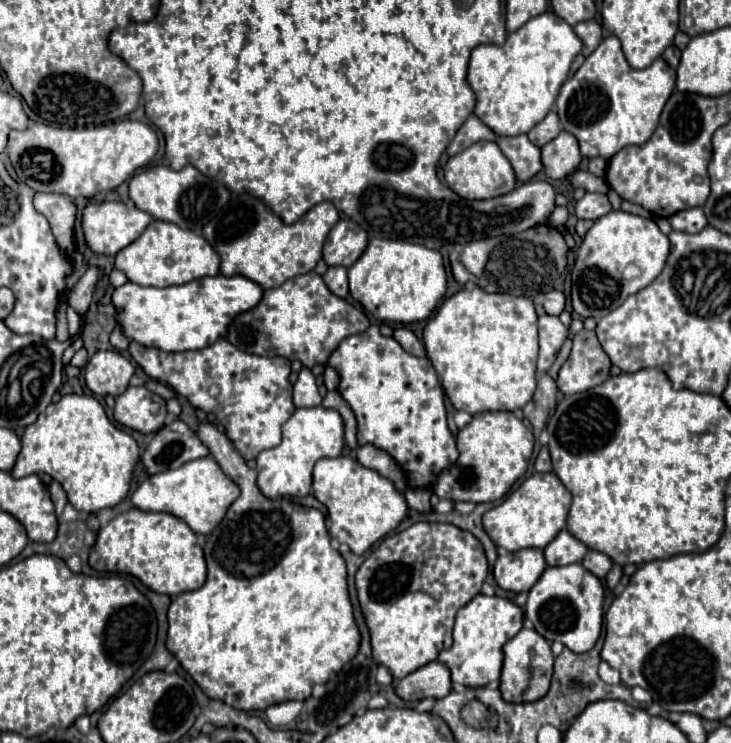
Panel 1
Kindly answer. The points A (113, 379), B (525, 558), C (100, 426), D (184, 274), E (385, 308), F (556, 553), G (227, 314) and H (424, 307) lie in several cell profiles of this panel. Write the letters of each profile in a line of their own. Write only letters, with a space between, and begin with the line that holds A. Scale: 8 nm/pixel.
A
B
C
D
E H
F
G

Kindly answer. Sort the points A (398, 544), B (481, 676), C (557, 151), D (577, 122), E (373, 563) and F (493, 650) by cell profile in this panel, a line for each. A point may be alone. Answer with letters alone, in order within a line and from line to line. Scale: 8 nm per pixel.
A E
B F
C
D

